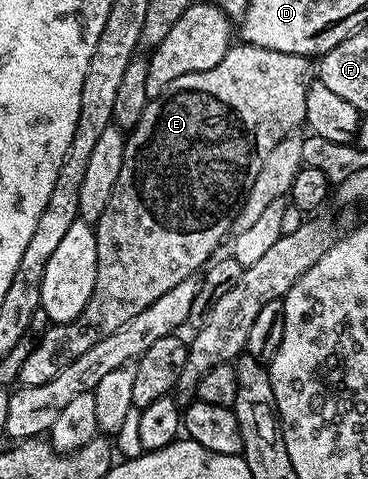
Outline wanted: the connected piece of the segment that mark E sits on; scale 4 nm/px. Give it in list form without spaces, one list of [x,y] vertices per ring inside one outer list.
[[[235,43],[217,67],[181,75],[169,83],[166,91],[148,100],[141,119],[126,134],[125,159],[113,195],[109,195],[109,204],[94,222],[97,279],[93,283],[93,295],[89,295],[89,303],[85,303],[77,319],[64,325],[46,326],[43,338],[33,344],[21,366],[17,380],[20,386],[49,383],[49,379],[61,375],[73,359],[81,359],[89,347],[101,343],[105,335],[113,335],[113,331],[129,323],[129,319],[141,315],[149,303],[157,303],[157,299],[161,299],[165,291],[173,291],[177,283],[192,280],[220,252],[219,244],[228,240],[235,216],[253,187],[253,179],[257,179],[261,171],[261,163],[265,163],[269,151],[273,151],[281,139],[292,136],[298,130],[295,128],[304,124],[305,95],[309,95],[312,80],[313,65],[308,58]]]

